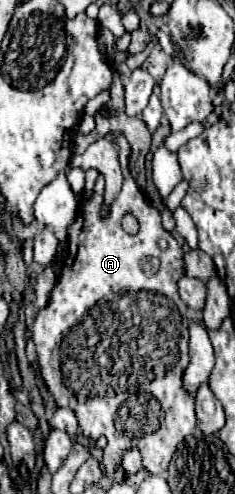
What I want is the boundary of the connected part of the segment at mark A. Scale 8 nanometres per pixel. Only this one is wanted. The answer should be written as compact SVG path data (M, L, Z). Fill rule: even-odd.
M123 134L115 136L115 144L119 146L119 164L125 176L123 190L111 204L107 218L99 216L99 206L103 206L103 176L95 180L91 198L85 200L85 192L75 194L79 214L69 226L69 254L61 270L61 278L51 290L47 306L41 308L33 320L31 336L37 350L41 378L55 396L55 402L65 406L67 400L67 406L77 414L79 430L85 440L97 440L99 436L107 438L101 460L105 472L115 474L115 466L121 464L121 456L135 448L143 454L143 466L151 474L161 474L167 470L177 444L183 442L183 438L195 428L193 394L185 392L181 386L181 376L189 364L189 330L183 318L183 310L187 310L187 306L179 298L177 280L183 276L185 264L181 244L161 226L159 210L145 200L145 194L139 190L127 168L131 154L129 142ZM125 214L133 214L139 220L139 232L135 236L129 236L121 228L121 218ZM159 238L169 242L167 250L157 246Z

